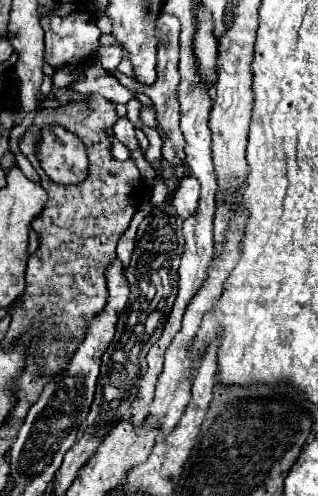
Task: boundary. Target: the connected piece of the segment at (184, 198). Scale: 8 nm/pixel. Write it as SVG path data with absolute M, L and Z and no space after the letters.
M186 175L180 179L178 191L170 199L170 205L176 209L180 219L188 219L194 215L198 207L198 197L200 197L200 183L194 177Z

